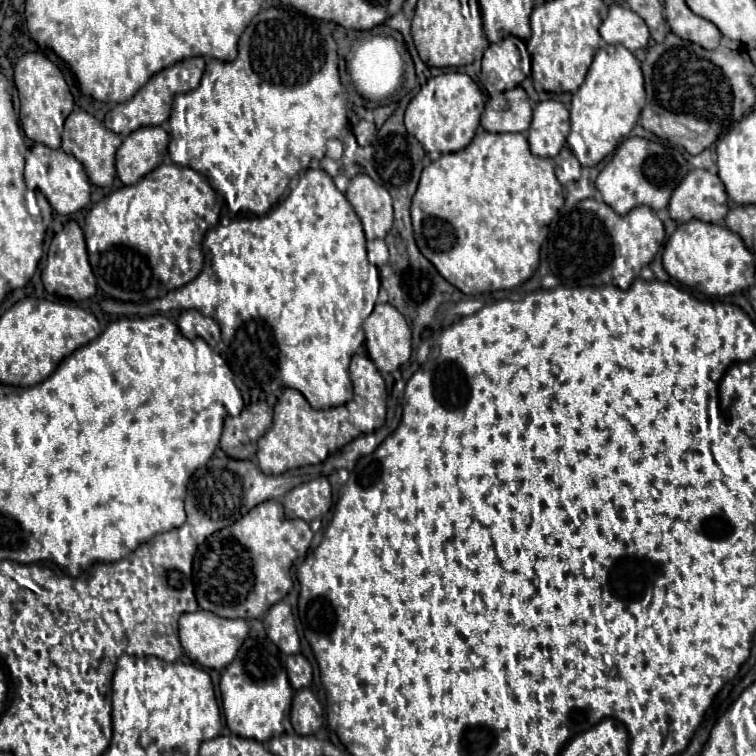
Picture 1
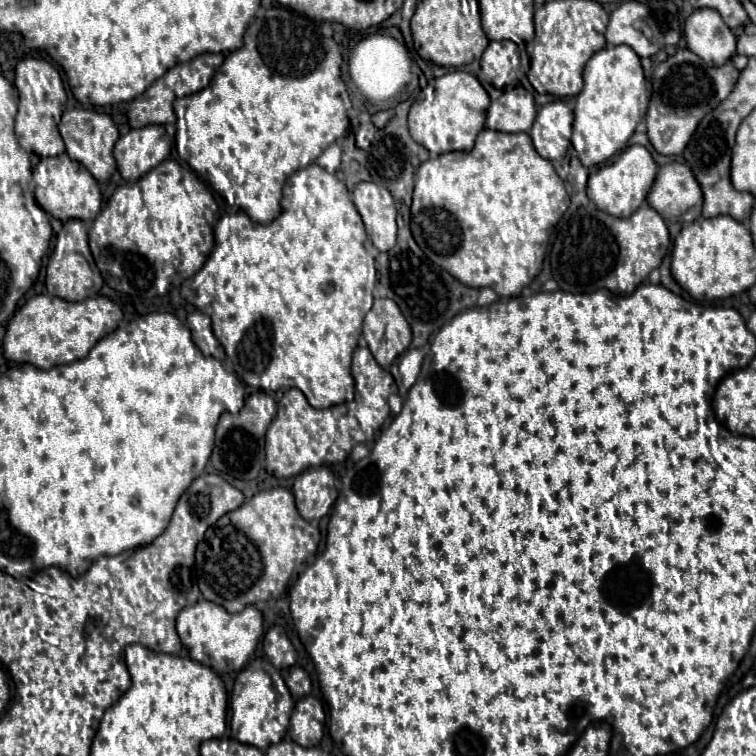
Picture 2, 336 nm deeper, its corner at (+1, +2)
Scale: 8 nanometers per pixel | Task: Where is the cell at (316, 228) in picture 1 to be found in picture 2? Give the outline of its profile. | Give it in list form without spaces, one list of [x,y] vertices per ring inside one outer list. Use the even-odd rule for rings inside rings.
[[[311,163],[309,167],[295,171],[287,179],[287,183],[283,187],[281,209],[283,209],[281,215],[269,225],[261,225],[257,221],[251,221],[247,213],[226,214],[221,217],[213,229],[215,249],[211,251],[211,255],[205,261],[205,265],[201,267],[201,271],[195,273],[193,279],[189,277],[181,285],[181,295],[191,305],[195,305],[199,311],[203,311],[205,315],[211,317],[213,333],[215,333],[217,341],[223,345],[227,357],[231,359],[235,373],[241,375],[241,379],[247,385],[257,387],[257,389],[265,389],[265,391],[277,391],[281,387],[297,387],[305,393],[307,401],[315,409],[325,409],[325,407],[333,407],[339,403],[353,401],[355,387],[353,387],[353,377],[351,377],[351,357],[353,357],[353,351],[357,347],[357,339],[361,335],[361,323],[373,305],[373,286],[377,278],[375,260],[379,252],[367,239],[365,227],[361,223],[361,215],[357,215],[357,209],[353,207],[353,201],[349,199],[349,191],[347,191],[345,183],[339,181],[333,173],[327,173],[317,163]]]

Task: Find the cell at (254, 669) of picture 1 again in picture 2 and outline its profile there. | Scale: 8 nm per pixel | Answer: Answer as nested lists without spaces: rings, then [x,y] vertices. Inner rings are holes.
[[[253,659],[235,679],[231,693],[231,735],[239,743],[267,749],[285,737],[293,707],[295,701],[279,671],[267,659]]]

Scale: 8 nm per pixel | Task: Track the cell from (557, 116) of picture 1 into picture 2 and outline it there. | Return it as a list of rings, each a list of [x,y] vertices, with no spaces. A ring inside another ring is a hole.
[[[551,101],[537,113],[531,139],[537,153],[549,161],[563,159],[571,139],[573,111],[563,101]]]

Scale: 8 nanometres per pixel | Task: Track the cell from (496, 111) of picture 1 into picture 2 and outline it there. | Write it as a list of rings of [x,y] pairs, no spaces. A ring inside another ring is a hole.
[[[521,85],[505,89],[487,111],[487,127],[503,133],[525,133],[535,121],[537,109],[533,95]]]

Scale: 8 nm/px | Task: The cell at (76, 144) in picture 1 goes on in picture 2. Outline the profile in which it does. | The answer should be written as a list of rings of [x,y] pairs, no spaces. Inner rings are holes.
[[[69,109],[62,115],[59,132],[65,143],[65,152],[73,161],[83,163],[97,181],[105,181],[111,177],[111,173],[115,171],[113,145],[119,139],[119,131],[109,115],[87,109]]]

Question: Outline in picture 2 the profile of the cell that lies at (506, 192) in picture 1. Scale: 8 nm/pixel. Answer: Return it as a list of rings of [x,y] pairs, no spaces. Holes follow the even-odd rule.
[[[483,129],[471,151],[451,151],[421,163],[415,173],[411,205],[411,233],[421,251],[439,267],[445,267],[467,287],[489,287],[501,297],[515,297],[541,271],[551,227],[569,207],[569,195],[561,177],[547,159],[533,151],[527,133],[501,133]]]

